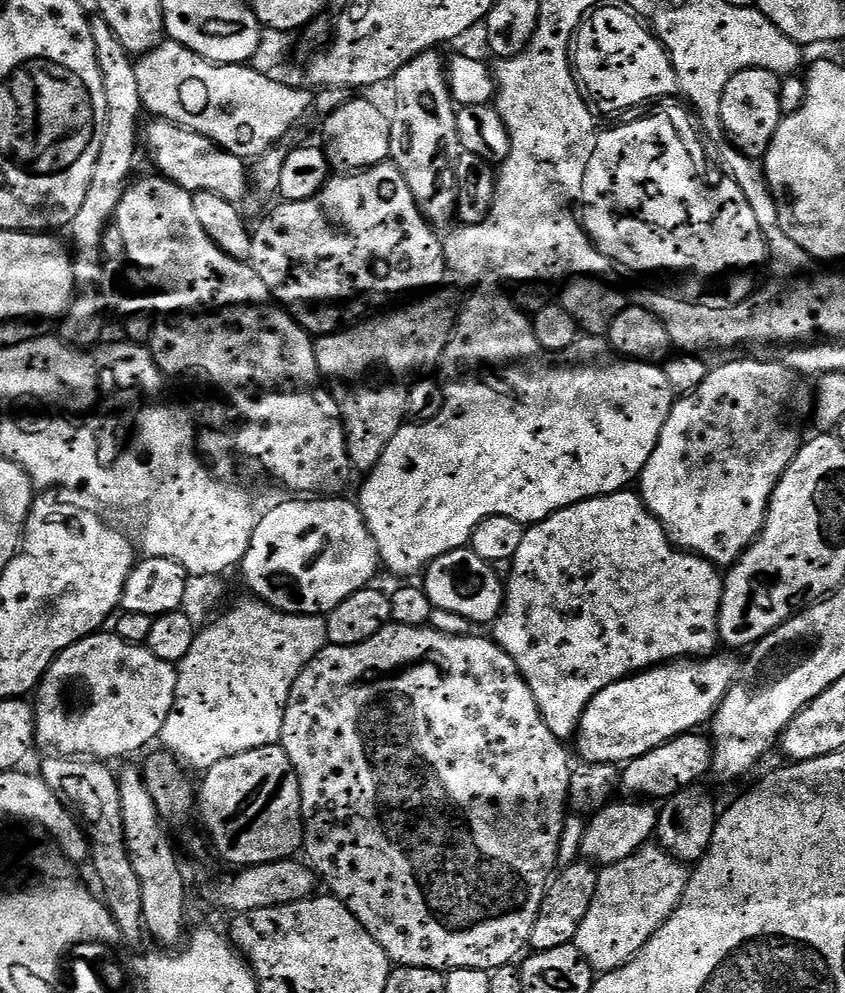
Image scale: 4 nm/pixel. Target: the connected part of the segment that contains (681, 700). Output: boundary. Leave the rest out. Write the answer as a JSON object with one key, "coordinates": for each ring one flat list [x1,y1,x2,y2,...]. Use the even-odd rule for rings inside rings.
{"coordinates":[[720,655,684,658,649,668,594,694,574,740,580,747,579,759,589,764,623,766,674,738,695,733,699,724,707,725,742,672,738,660,736,664,734,657]]}

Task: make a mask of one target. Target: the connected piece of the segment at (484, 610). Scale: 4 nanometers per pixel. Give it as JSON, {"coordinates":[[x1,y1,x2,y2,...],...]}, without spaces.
{"coordinates":[[470,546,442,554,433,564,428,565,423,573,422,587,430,598,433,609,450,610,450,614,462,614,473,626,491,626,500,617,504,608,504,589,502,576,495,572,489,561,481,558]]}

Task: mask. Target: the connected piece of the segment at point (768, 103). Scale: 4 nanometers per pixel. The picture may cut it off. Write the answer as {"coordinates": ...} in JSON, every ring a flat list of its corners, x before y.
{"coordinates":[[747,68,730,78,720,95,720,121,732,145,745,156,763,158,782,119,781,77,765,68]]}

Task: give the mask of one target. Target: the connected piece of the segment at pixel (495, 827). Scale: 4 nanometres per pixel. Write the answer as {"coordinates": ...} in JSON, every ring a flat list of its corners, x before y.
{"coordinates":[[390,622,385,628,378,630,378,634,374,634,374,638,370,638,361,644,355,644,354,646,328,644,304,667,302,674,298,674,298,678,290,690,290,698,286,702,286,710,282,718,282,734,280,735,279,745,294,766,294,770,298,774,298,786,300,787,302,818,304,819,303,855,308,855,306,857,307,863,317,877,323,883,325,880,332,887,329,888,331,895,341,900,350,910,350,914,354,914,354,918,358,918,362,922,362,926,372,935,374,942,378,942,378,946,382,946,382,950,388,956,389,961,393,965,402,968,433,968,443,973,447,973,454,968,473,968,474,970,491,973,492,969,498,966,513,963,517,959,515,956,523,948,527,949,529,947,528,939,530,938,530,930,534,930,534,918,538,918,542,898,546,894,549,883,558,868,556,859,560,849,560,839,562,838,566,813,570,808,568,791,570,790,570,774,574,767,573,761,568,761,568,752,564,749,567,748,565,741,559,740,554,734,550,734,550,726,546,726,546,722,538,710,538,702,534,702,534,694,527,682,522,678,522,674,518,670,516,663,510,658,510,654,503,652,496,645,495,640,491,638,483,640,482,637,476,635,447,636,436,631,431,626,415,628,414,626,402,626,401,624]]}

